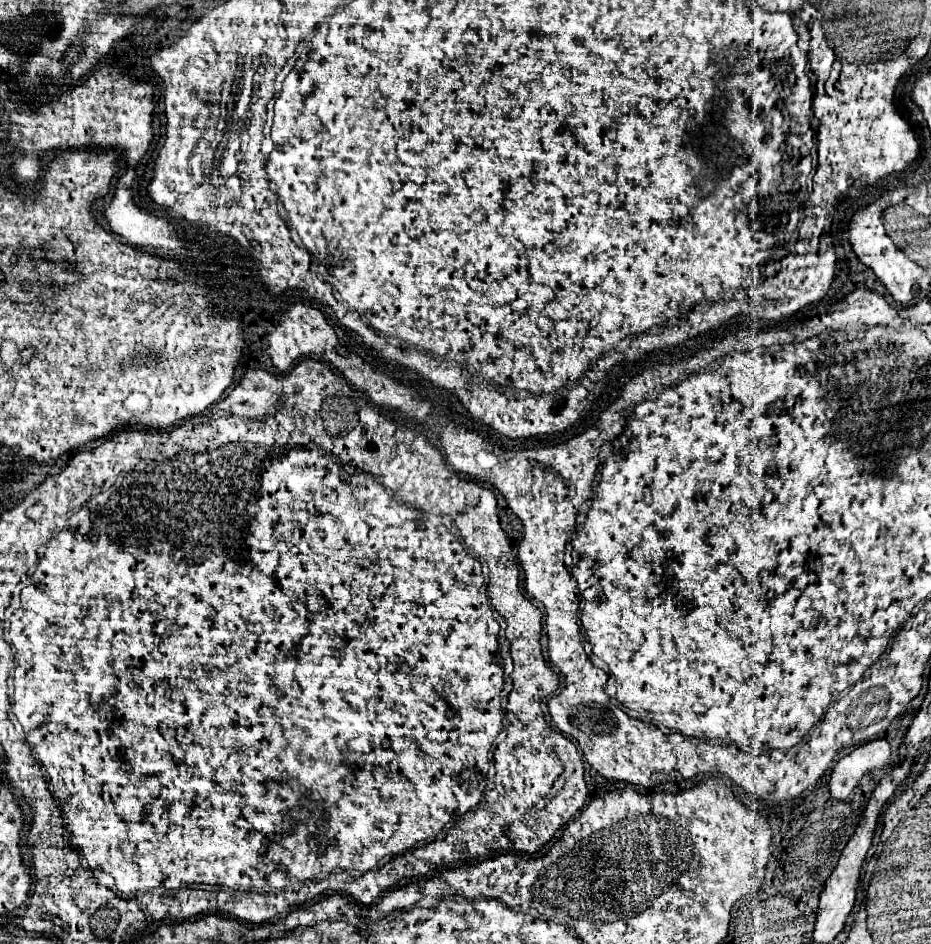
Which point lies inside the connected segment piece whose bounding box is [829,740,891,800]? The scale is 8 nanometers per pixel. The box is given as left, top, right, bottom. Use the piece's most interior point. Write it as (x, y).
(849, 770)

